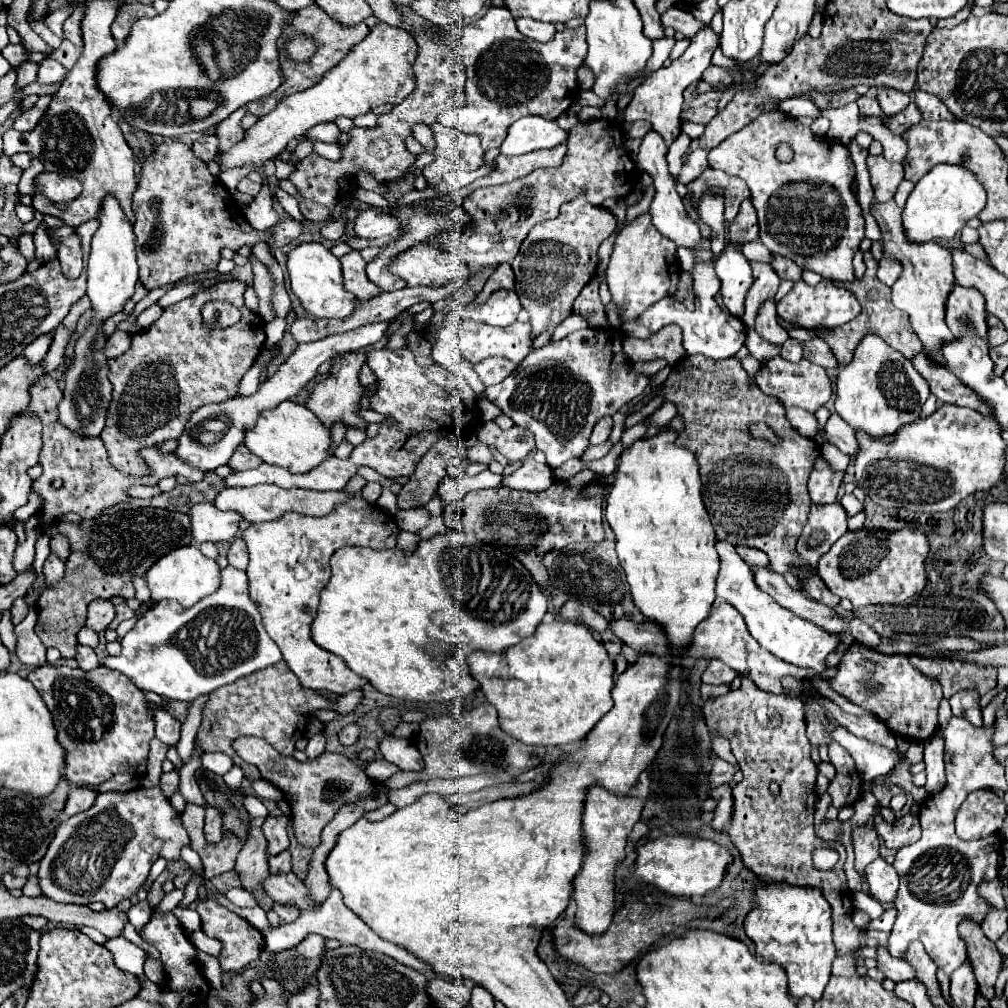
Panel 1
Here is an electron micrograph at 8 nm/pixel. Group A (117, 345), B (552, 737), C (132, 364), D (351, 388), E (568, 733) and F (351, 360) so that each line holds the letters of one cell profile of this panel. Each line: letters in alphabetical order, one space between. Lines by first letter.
A
B E
C
D F

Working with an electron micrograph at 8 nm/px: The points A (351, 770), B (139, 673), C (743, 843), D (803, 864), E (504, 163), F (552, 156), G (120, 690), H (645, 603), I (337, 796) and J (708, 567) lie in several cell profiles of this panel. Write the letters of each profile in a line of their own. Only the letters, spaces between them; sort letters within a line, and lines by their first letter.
A I
B
C D
E F
G
H J

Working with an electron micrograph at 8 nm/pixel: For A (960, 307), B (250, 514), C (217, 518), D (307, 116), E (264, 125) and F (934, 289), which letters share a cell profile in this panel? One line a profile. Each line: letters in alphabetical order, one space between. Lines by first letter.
A
B
C
D E
F

